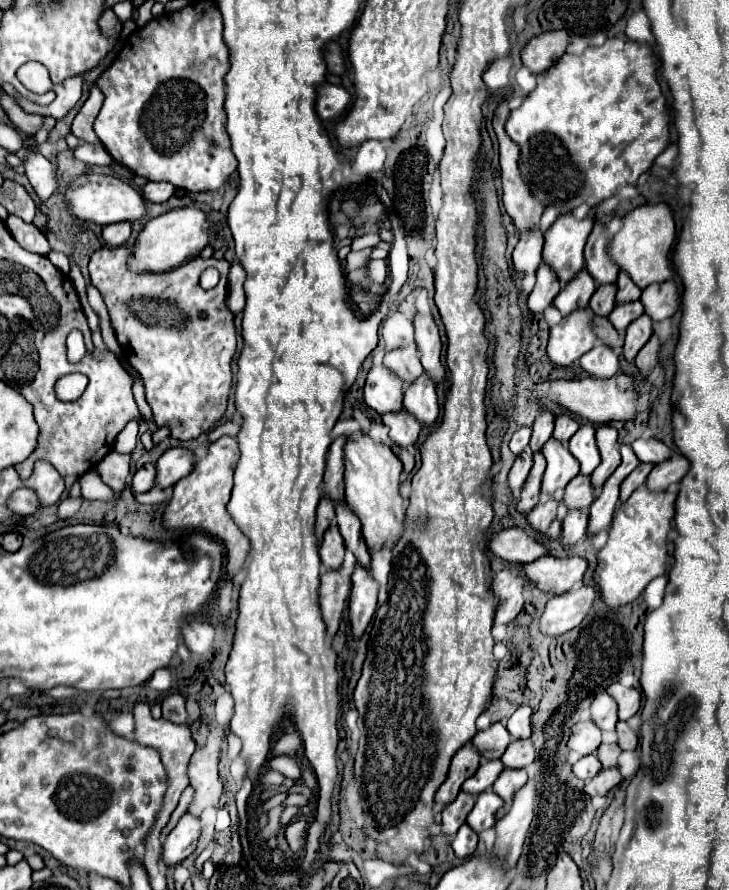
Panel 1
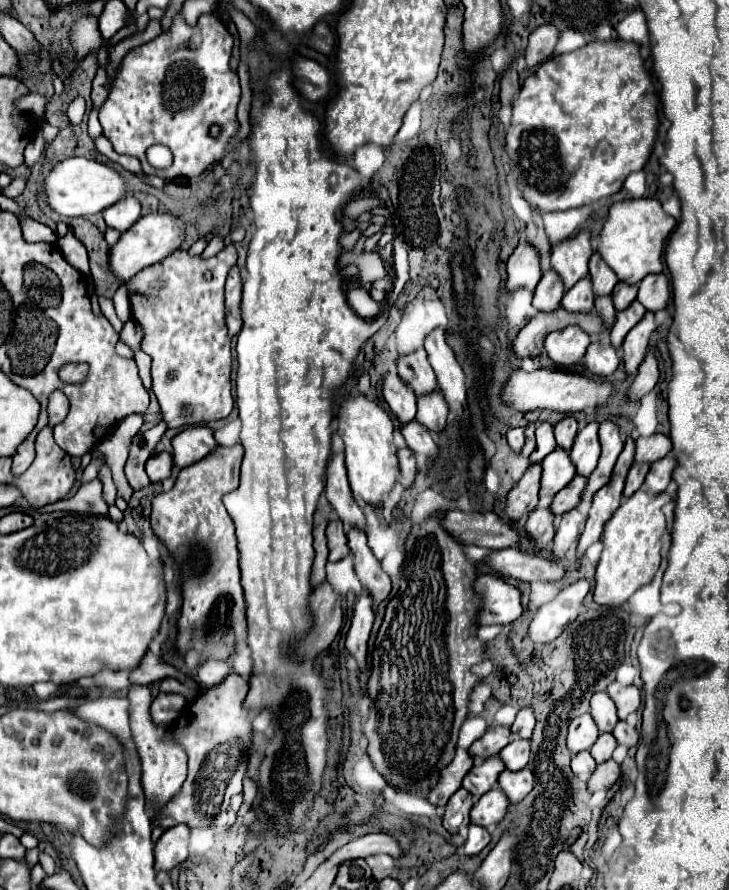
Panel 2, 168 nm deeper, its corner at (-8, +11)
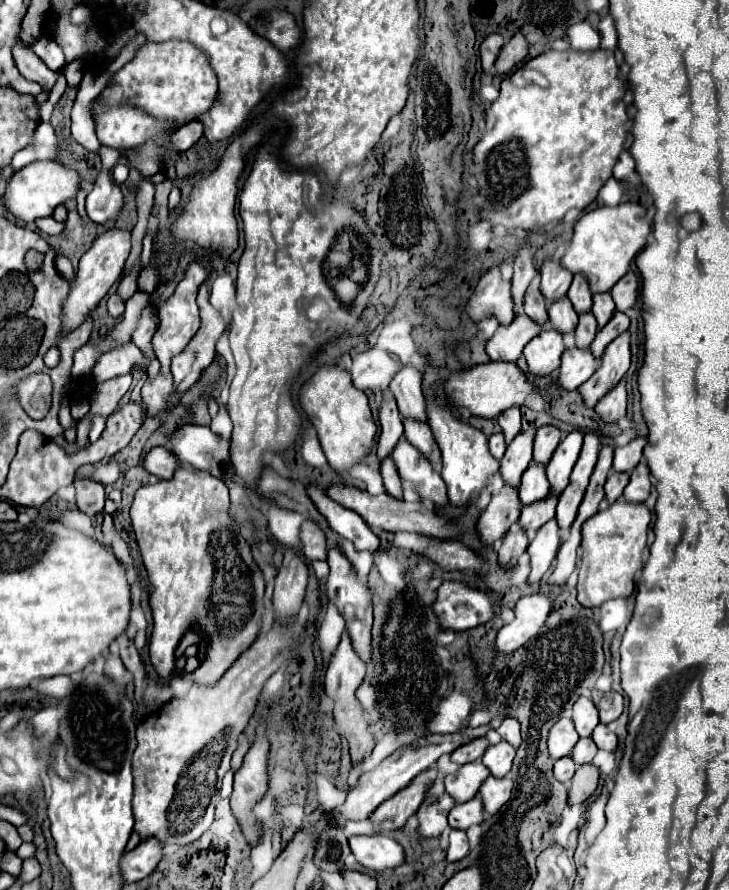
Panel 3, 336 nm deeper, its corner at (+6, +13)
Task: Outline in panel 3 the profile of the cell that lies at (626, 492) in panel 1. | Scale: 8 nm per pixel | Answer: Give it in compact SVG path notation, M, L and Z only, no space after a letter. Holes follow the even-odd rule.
M613 473L607 477L607 483L605 483L605 497L609 501L609 505L613 501L617 501L621 495L623 495L623 489L625 485L629 483L629 475L627 473Z

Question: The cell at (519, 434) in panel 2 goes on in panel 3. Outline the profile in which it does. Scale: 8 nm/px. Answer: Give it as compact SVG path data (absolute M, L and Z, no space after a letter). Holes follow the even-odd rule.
M497 433L497 435L491 435L489 437L489 453L495 457L495 459L501 459L503 453L505 453L505 439L503 439L503 433Z

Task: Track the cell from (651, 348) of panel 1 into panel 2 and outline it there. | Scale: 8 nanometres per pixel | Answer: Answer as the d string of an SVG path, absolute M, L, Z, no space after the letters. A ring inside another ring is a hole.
M649 349L643 363L639 365L639 373L629 389L629 397L641 399L645 393L649 393L657 385L657 381L659 381L659 365L657 365L653 349Z

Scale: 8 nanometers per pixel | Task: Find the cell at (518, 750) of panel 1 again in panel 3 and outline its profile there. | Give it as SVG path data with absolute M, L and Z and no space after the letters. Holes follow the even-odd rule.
M501 741L493 747L489 747L481 759L483 759L483 765L491 771L493 777L505 777L511 769L513 757L515 757L515 749L509 747L509 743Z

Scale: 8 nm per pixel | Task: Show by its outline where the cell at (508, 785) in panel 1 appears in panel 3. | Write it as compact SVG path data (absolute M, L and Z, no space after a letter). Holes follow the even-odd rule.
M487 777L487 781L479 789L479 797L483 801L485 813L493 815L499 811L501 805L505 805L511 799L513 793L513 781L509 777Z

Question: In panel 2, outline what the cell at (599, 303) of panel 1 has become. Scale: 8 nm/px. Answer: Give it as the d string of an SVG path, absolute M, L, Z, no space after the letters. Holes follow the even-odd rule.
M605 295L605 297L597 297L595 299L595 311L603 317L603 321L607 321L607 327L613 325L615 321L615 305L613 305L613 297Z

